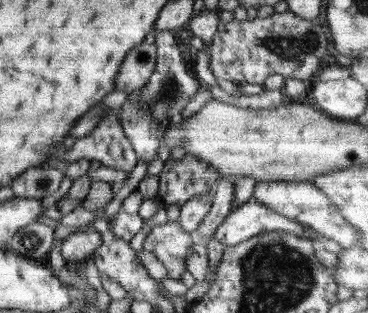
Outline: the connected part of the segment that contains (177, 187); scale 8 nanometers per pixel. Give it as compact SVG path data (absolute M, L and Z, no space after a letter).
M186 154L180 161L169 157L159 176L159 199L170 205L183 206L192 197L213 192L221 179L219 171L207 162Z

